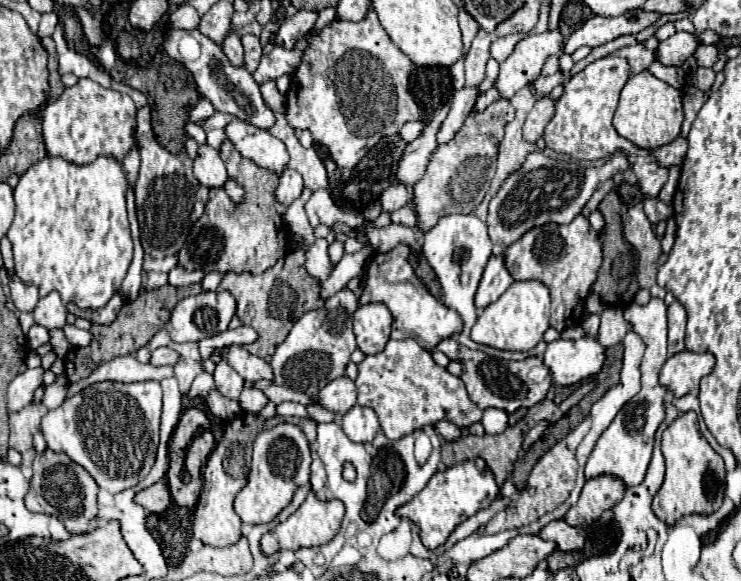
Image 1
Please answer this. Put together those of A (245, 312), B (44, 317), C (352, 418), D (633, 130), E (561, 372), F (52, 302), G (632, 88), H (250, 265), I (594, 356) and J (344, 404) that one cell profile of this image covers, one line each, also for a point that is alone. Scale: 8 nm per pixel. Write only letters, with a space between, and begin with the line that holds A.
A
B F
C
D G
E I
H
J

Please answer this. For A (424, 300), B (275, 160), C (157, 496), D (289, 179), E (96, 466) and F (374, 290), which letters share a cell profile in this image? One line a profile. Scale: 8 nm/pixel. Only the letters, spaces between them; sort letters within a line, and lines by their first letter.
A F
B
C
D
E

